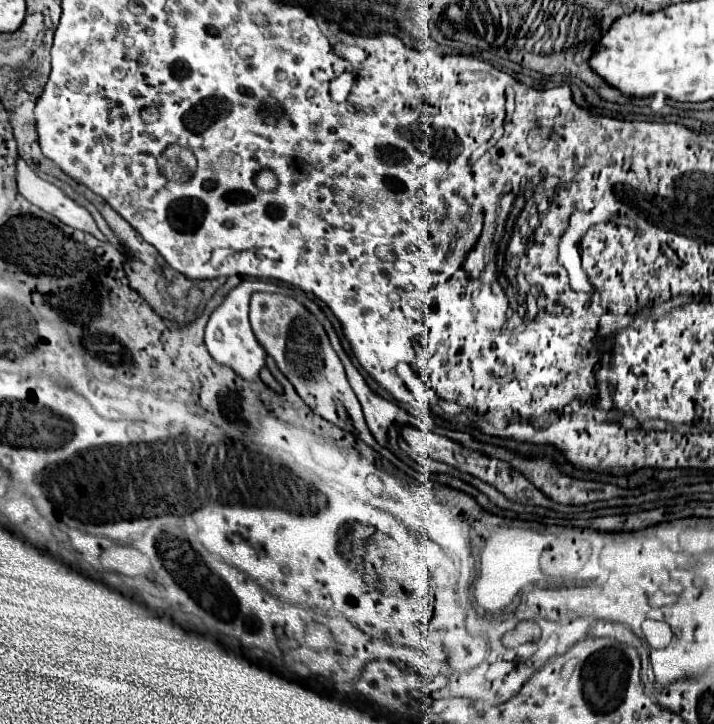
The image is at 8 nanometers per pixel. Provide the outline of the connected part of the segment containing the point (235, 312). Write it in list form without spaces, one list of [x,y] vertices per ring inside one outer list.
[[[243,280],[239,286],[235,286],[225,298],[223,302],[213,310],[209,322],[207,322],[207,330],[205,330],[205,344],[209,354],[215,358],[215,362],[219,364],[227,364],[231,366],[241,378],[245,380],[255,380],[259,378],[259,370],[265,366],[265,358],[267,354],[263,352],[261,344],[251,344],[251,340],[243,340],[243,320],[249,318],[249,296],[253,292],[279,292],[279,294],[293,294],[295,298],[299,298],[315,316],[317,320],[321,320],[321,324],[327,324],[329,318],[325,316],[325,312],[315,304],[315,300],[311,300],[305,292],[301,292],[299,288],[291,288],[285,284],[275,284],[275,282],[261,282],[261,280]]]

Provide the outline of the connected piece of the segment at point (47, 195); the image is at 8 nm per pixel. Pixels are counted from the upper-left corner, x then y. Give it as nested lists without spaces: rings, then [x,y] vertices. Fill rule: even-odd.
[[[17,158],[17,184],[19,184],[19,192],[31,204],[35,204],[41,210],[57,216],[67,226],[73,226],[73,228],[83,230],[83,232],[89,232],[91,236],[95,236],[101,242],[107,240],[103,236],[103,232],[97,228],[97,224],[95,224],[95,220],[93,220],[93,216],[89,214],[87,208],[83,208],[81,204],[77,204],[73,198],[69,198],[55,184],[51,184],[47,180],[41,180],[25,164],[23,158]]]

